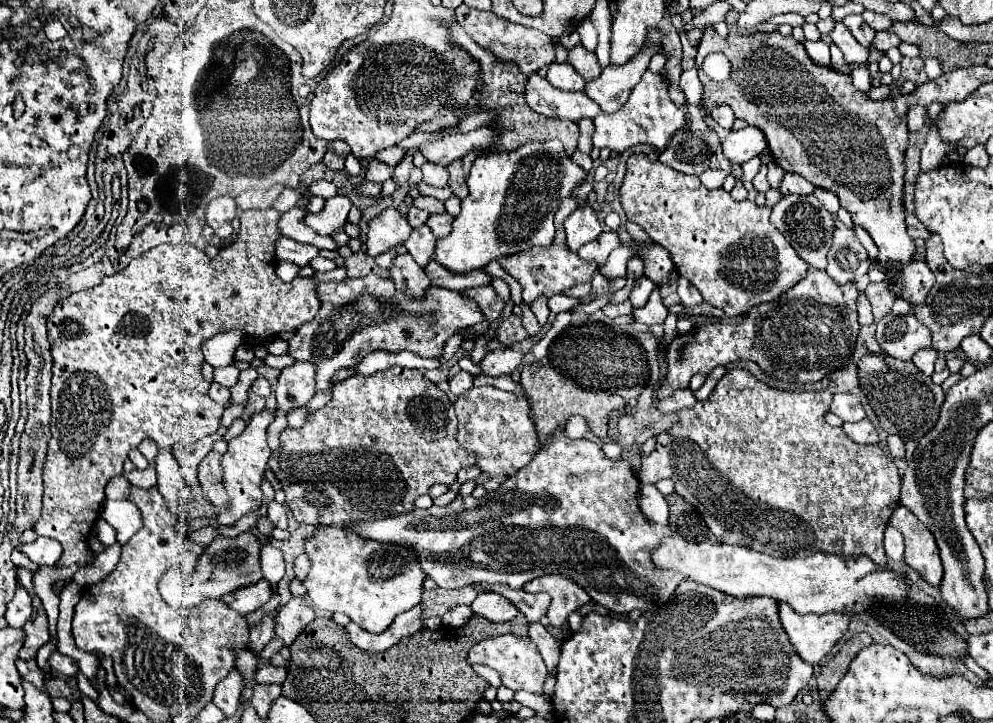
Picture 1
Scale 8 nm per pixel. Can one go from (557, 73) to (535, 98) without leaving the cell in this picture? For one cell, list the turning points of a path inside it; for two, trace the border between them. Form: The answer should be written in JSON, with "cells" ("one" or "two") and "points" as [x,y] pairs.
{"cells":"two","points":[[546,78],[548,79],[548,82],[552,84],[552,86],[555,86],[560,90],[583,91]]}

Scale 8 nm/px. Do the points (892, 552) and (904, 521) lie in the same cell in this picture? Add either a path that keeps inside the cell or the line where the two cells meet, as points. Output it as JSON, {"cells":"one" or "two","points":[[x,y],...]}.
{"cells":"two","points":[[889,525],[895,526],[903,534],[905,544],[904,561]]}

